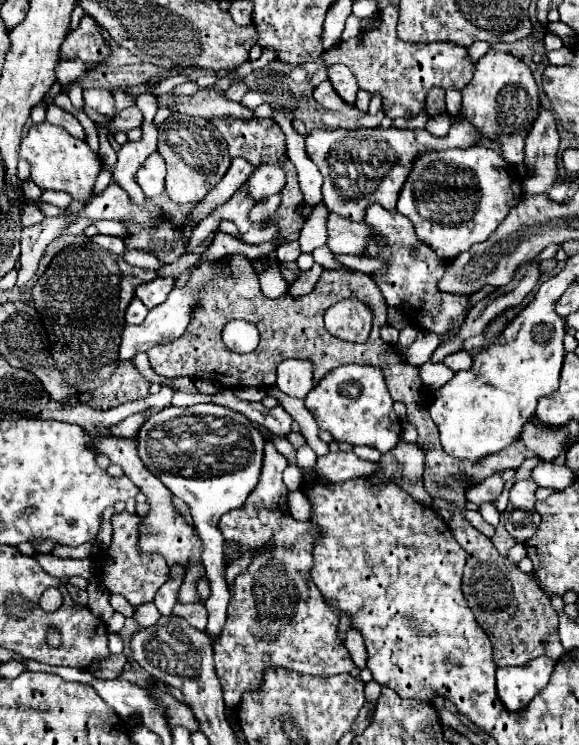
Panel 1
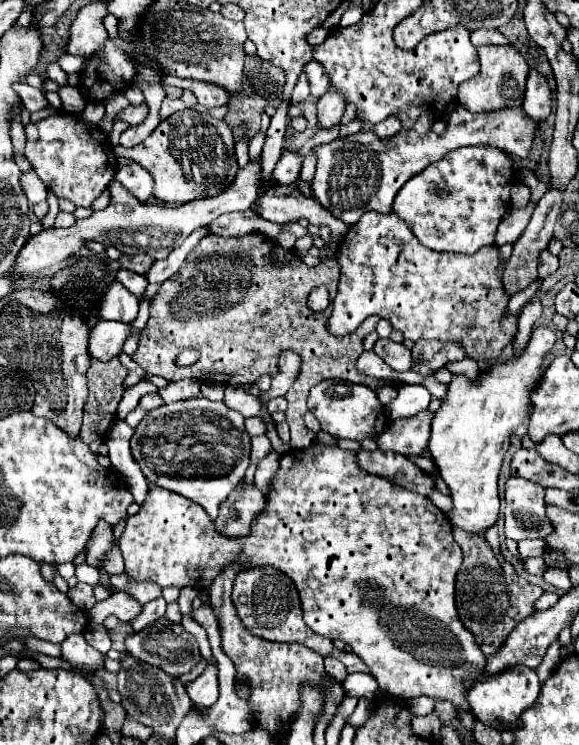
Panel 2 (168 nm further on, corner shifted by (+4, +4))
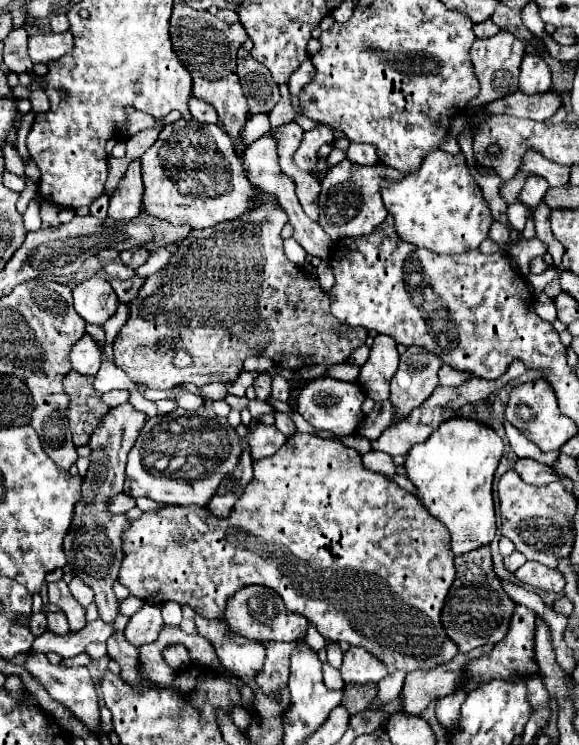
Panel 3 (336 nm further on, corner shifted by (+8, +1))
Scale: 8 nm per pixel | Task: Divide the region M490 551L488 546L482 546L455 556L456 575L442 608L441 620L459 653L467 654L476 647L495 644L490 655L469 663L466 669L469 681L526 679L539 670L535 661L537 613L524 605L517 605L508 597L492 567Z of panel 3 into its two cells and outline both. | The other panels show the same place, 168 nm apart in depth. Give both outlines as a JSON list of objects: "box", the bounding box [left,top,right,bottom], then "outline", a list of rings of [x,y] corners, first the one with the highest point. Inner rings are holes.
[{"box":[441,546,517,654],"outline":[[[482,546],[455,556],[456,575],[442,608],[441,620],[446,634],[462,654],[502,641],[510,629],[512,614],[517,607],[502,589],[501,581],[492,567],[490,551],[488,546]]]},{"box":[466,605,539,682],"outline":[[[517,605],[512,620],[510,622],[510,629],[498,643],[495,643],[494,649],[490,655],[480,657],[477,661],[469,663],[466,671],[469,681],[481,682],[481,680],[515,680],[517,677],[528,678],[529,675],[535,674],[539,670],[537,661],[535,661],[535,626],[537,613],[525,607],[524,605]]]}]

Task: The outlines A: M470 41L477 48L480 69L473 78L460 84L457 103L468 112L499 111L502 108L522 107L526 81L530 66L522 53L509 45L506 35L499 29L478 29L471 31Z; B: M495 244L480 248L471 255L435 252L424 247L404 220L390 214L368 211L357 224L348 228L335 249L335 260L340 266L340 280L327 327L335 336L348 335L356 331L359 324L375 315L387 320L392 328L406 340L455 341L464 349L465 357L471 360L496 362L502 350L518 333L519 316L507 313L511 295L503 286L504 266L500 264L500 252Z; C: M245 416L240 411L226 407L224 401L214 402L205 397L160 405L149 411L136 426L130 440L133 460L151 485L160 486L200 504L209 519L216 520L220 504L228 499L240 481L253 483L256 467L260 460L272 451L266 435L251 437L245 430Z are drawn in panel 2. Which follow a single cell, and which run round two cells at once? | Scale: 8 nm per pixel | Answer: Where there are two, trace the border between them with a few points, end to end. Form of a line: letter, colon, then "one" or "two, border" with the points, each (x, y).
A: two, border (508, 45), (484, 44), (477, 49)
B: one
C: two, border (251, 437), (248, 465), (244, 472), (243, 480)

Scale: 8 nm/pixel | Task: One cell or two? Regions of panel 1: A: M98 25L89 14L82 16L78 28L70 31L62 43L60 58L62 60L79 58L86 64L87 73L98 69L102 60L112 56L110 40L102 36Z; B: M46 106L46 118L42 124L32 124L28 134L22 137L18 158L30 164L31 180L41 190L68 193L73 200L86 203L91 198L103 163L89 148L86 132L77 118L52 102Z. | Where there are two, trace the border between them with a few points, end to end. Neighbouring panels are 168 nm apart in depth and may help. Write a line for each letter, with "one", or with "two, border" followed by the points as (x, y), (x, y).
A: one
B: two, border (45, 120), (63, 127), (71, 135), (86, 142)

